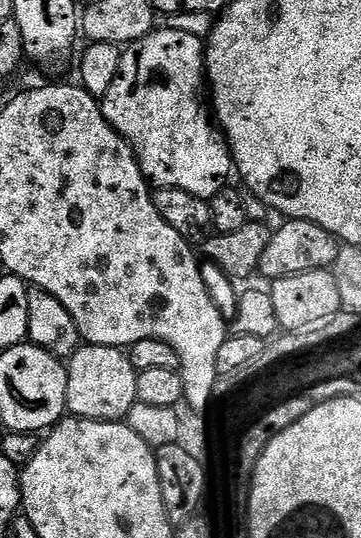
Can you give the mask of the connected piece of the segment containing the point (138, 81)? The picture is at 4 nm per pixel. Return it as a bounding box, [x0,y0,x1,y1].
[100,27,235,199]

